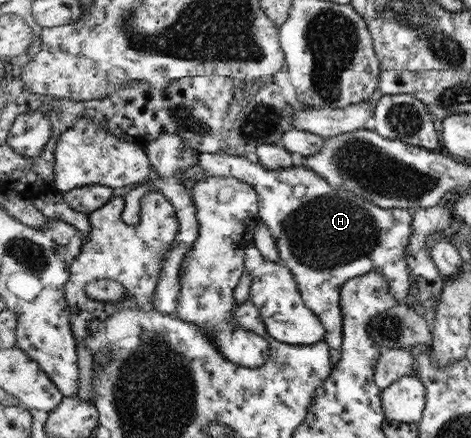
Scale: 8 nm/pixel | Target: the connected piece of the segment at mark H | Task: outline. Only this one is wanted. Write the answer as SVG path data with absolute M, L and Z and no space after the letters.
M202 154L199 165L208 171L209 175L218 177L235 177L253 185L260 198L260 216L272 232L279 253L279 259L295 277L299 292L304 303L321 319L326 333L325 342L330 349L340 350L344 344L344 315L341 313L341 287L346 280L352 279L353 274L366 275L377 271L387 279L390 295L398 303L403 303L411 289L411 277L408 273L404 250L410 235L412 235L412 211L409 208L393 207L384 209L358 194L344 188L331 186L320 174L304 166L269 170L260 162L253 163L246 156L238 157L221 154Z

